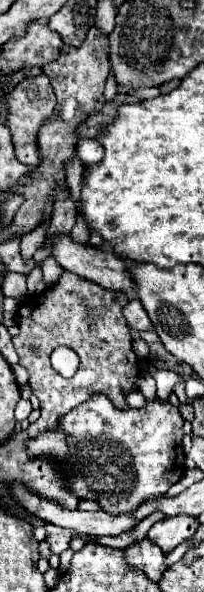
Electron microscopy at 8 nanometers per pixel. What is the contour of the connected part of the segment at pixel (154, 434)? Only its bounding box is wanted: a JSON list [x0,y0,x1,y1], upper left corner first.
[28,394,184,514]

